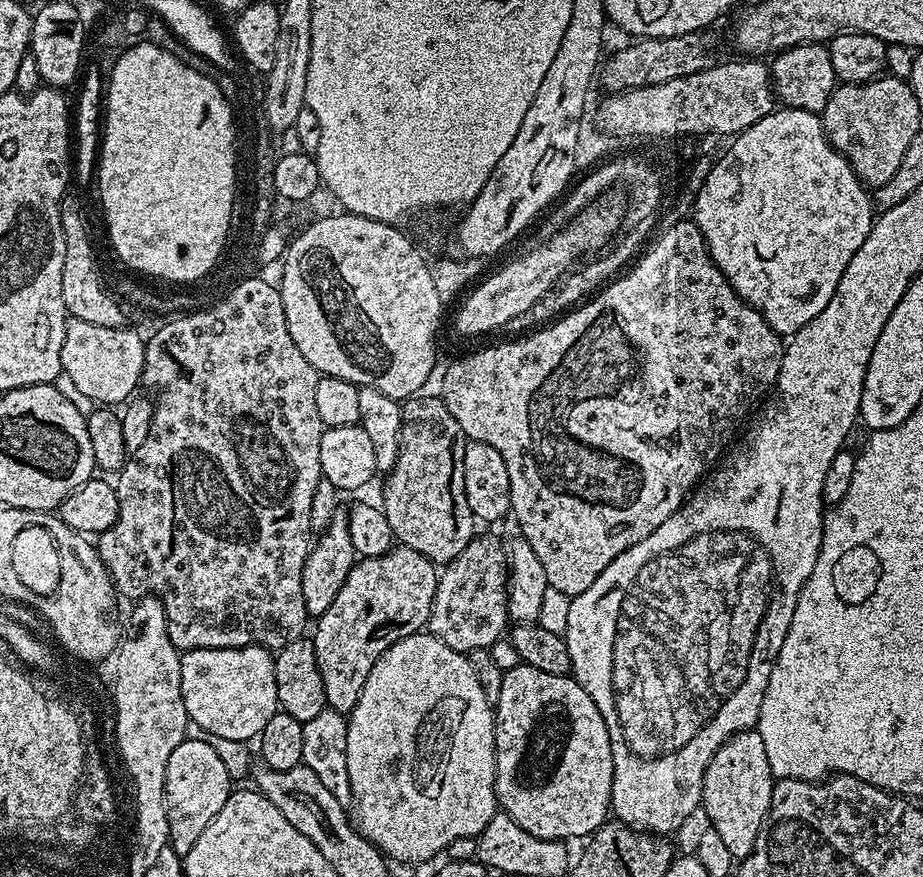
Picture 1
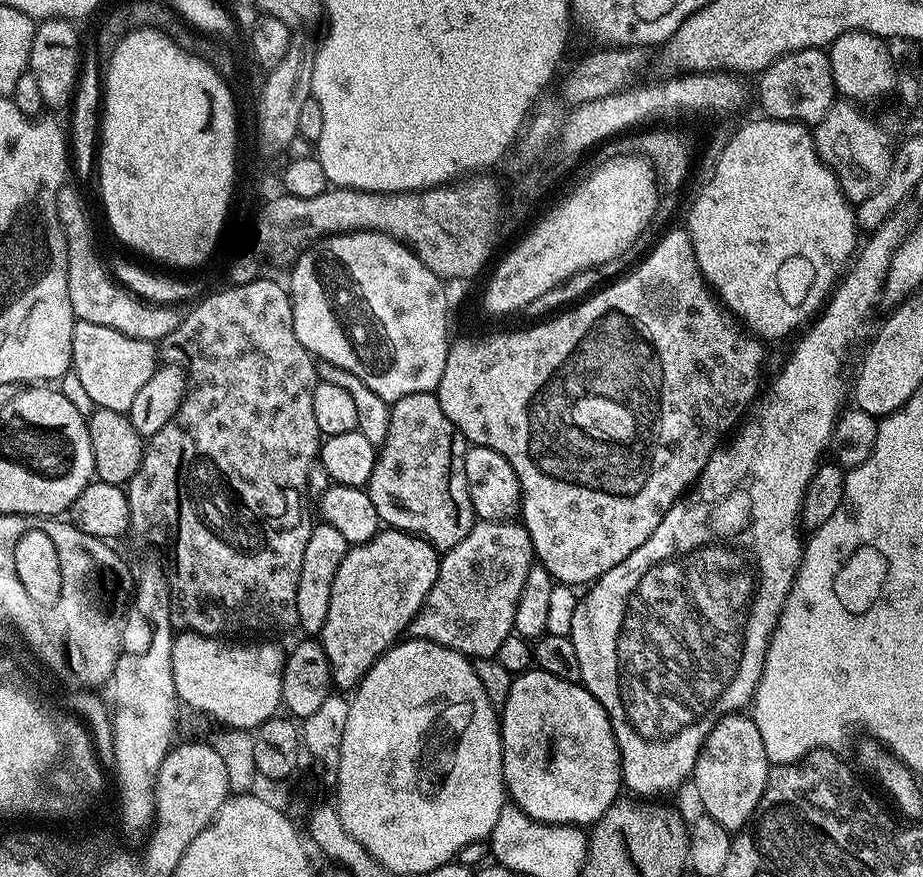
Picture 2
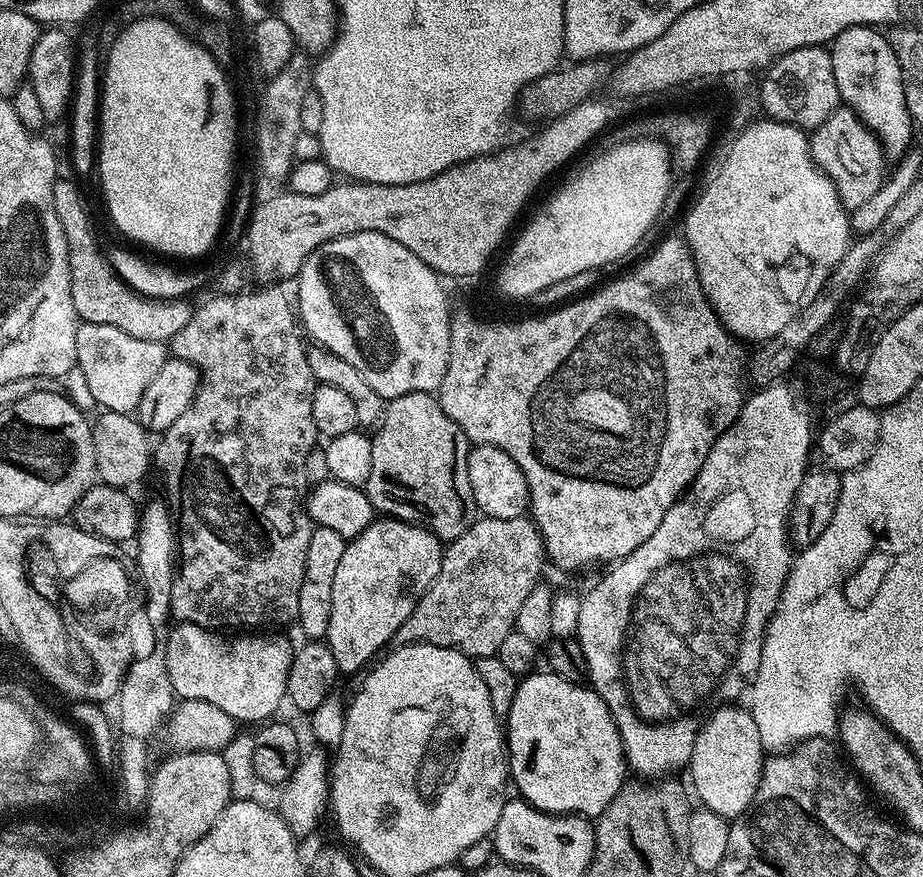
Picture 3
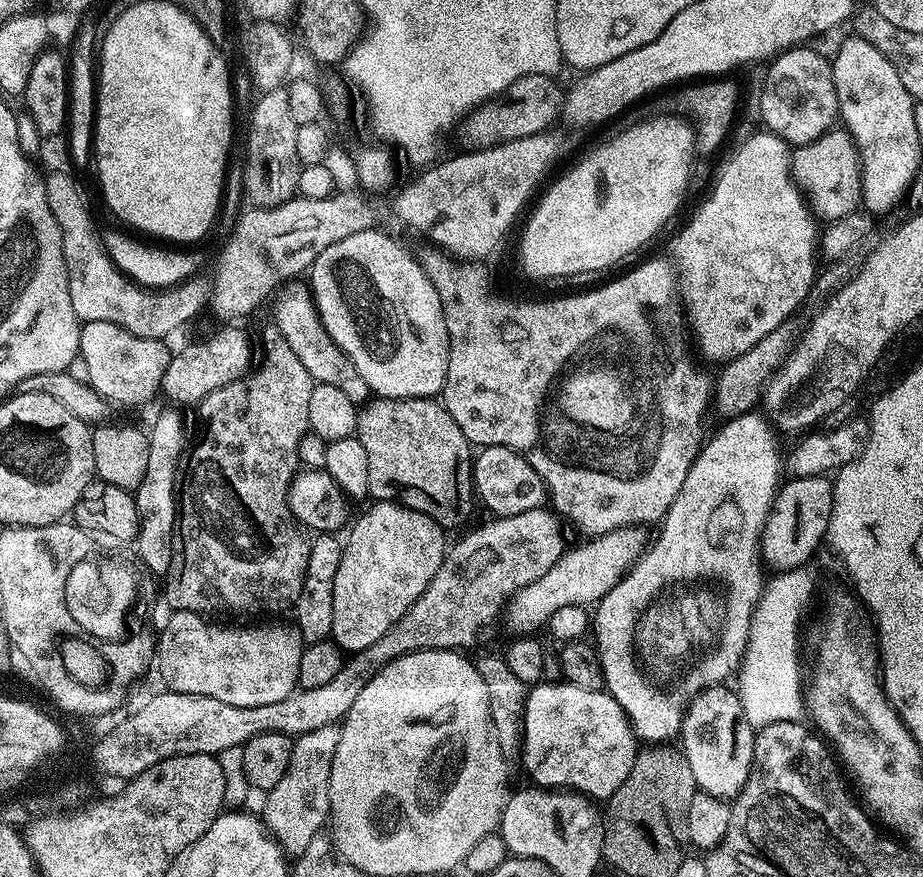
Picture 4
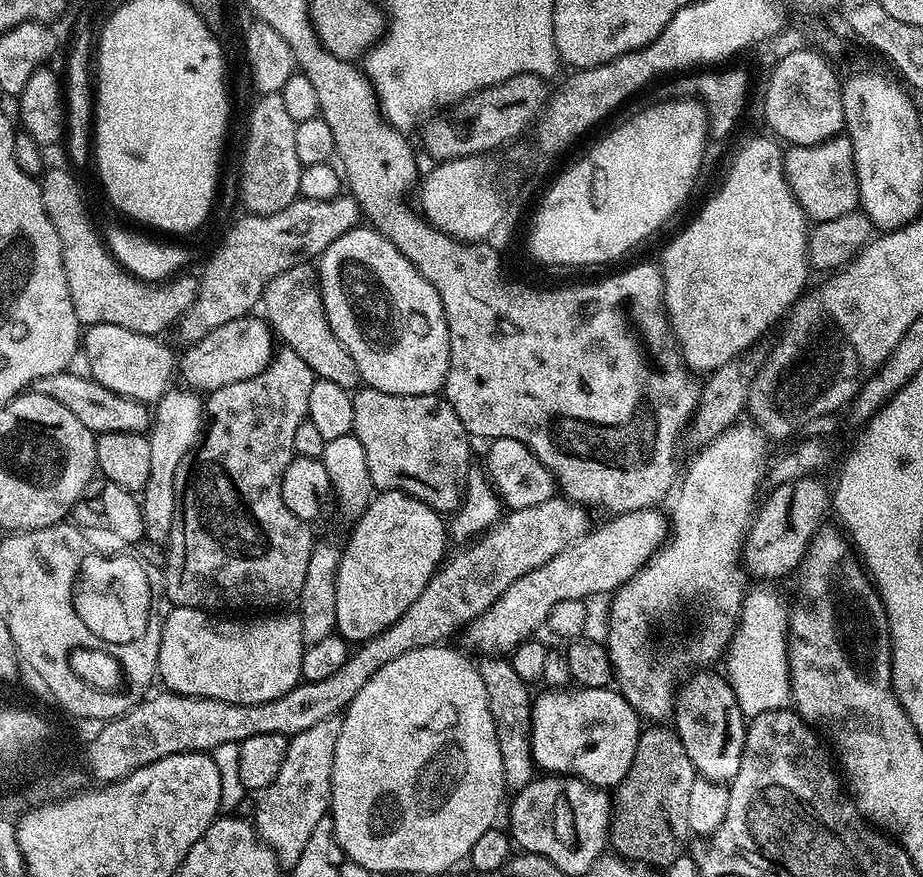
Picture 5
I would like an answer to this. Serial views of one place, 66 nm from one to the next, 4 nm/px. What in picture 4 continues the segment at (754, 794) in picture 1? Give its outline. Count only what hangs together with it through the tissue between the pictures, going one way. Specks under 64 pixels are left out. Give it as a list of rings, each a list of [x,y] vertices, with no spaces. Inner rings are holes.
[[[717,686],[693,698],[678,737],[697,789],[718,800],[731,801],[742,790],[752,769],[756,732],[742,710],[742,702],[728,686]]]

